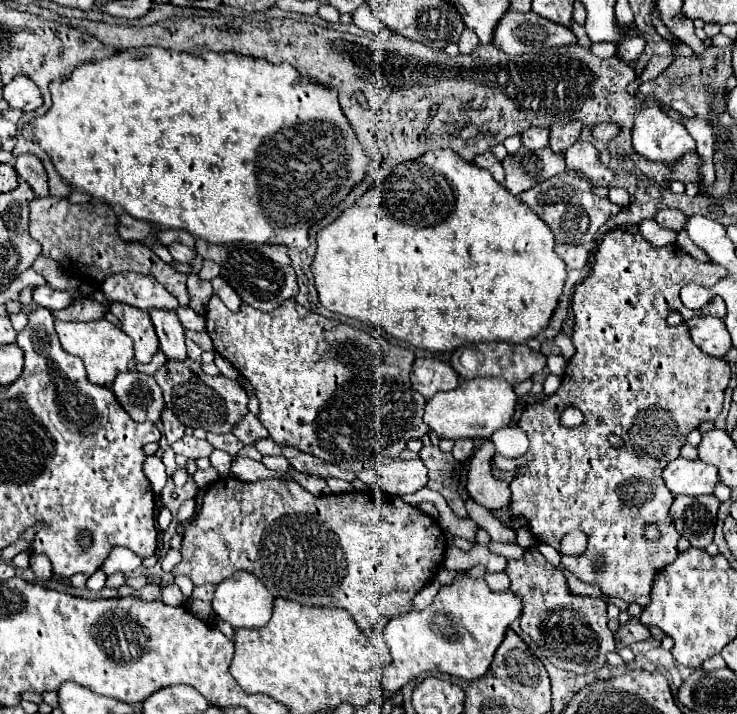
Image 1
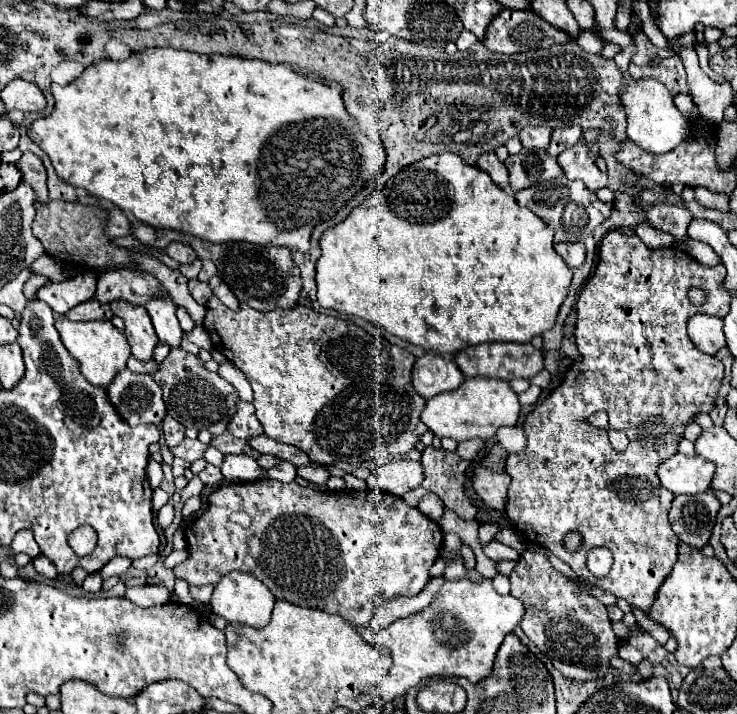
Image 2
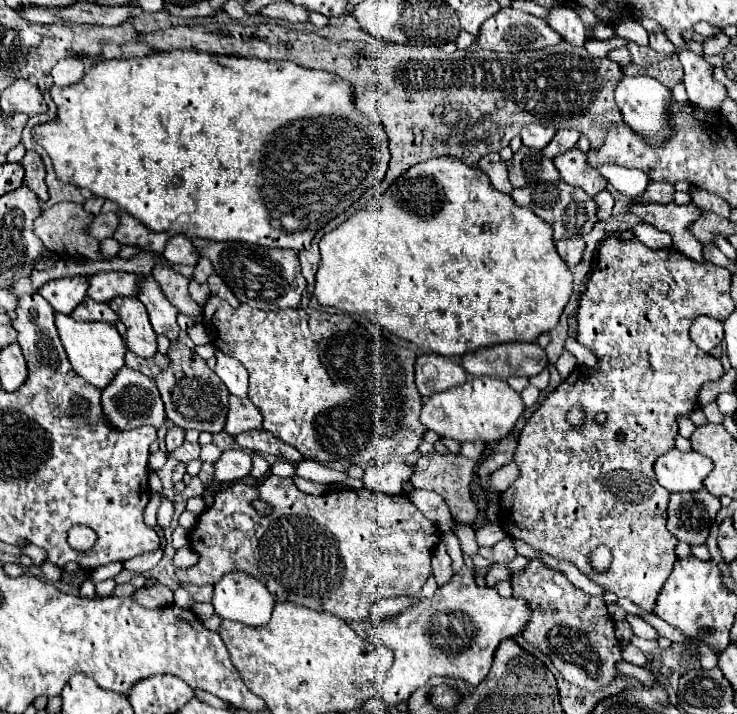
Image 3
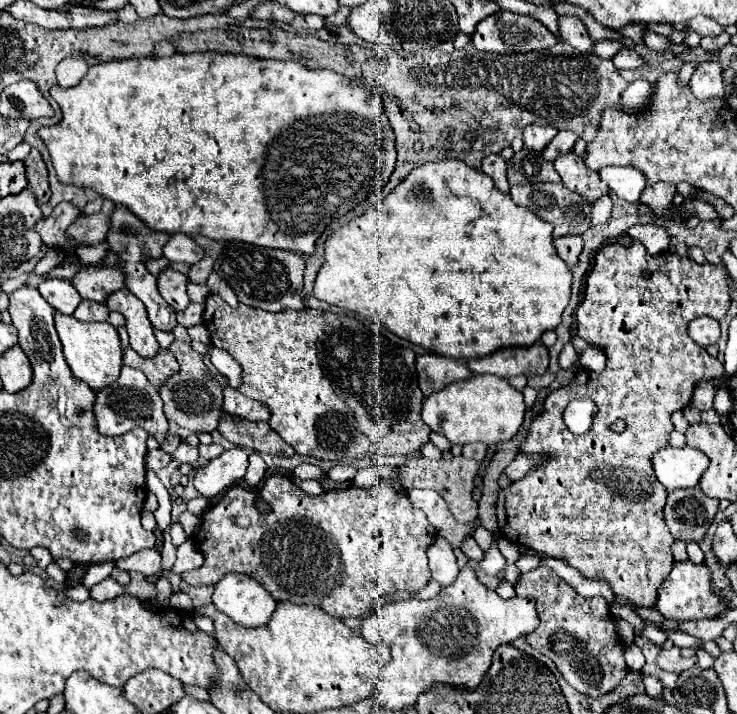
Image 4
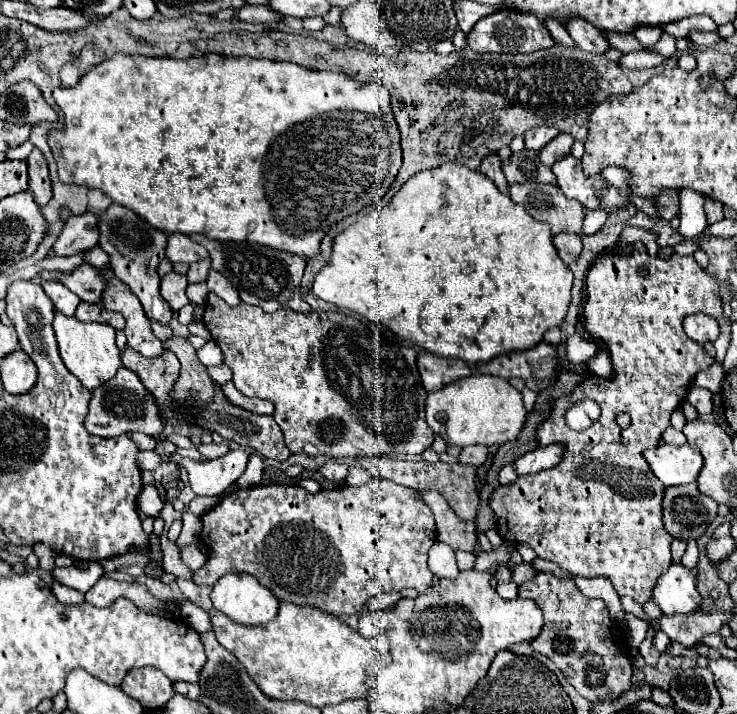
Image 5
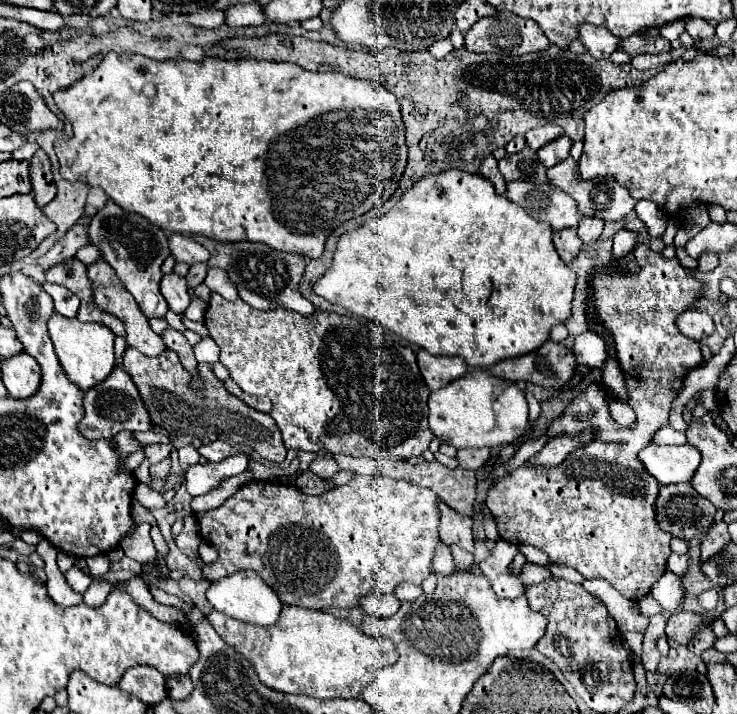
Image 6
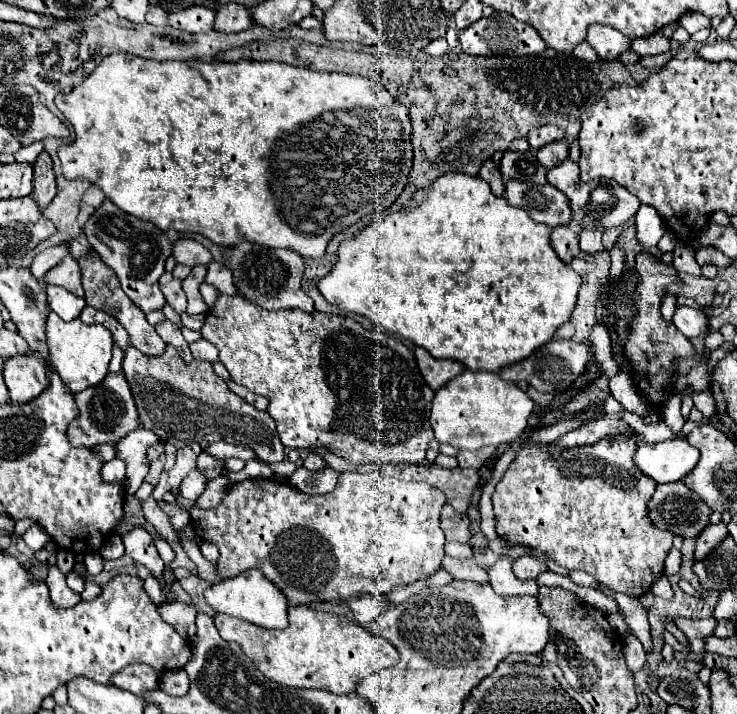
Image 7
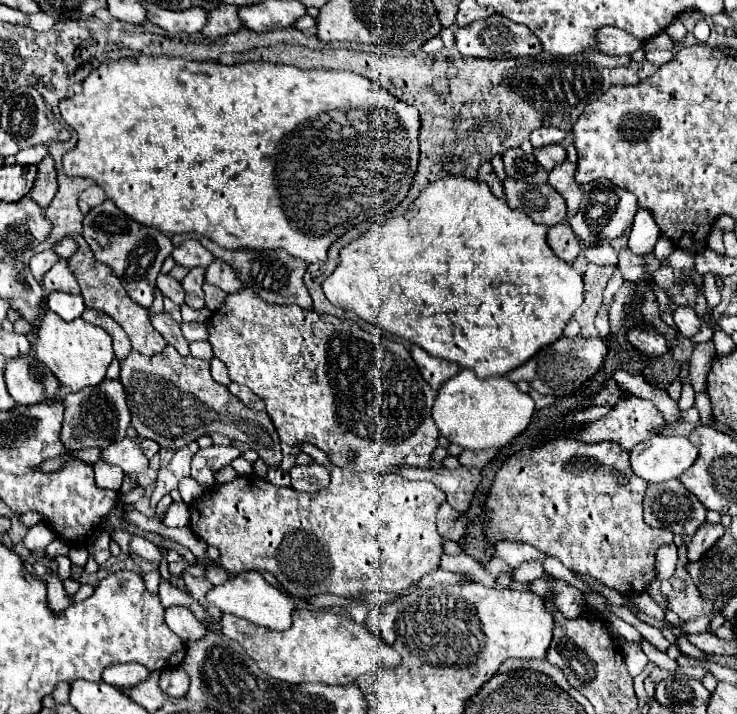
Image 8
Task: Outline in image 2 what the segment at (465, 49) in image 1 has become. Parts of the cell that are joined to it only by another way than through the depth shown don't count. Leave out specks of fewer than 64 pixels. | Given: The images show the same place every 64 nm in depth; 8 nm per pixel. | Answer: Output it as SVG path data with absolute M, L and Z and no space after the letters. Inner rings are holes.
M462 30L460 38L456 40L456 46L458 46L458 50L468 50L468 48L474 46L476 42L478 42L478 38L476 38L470 30Z

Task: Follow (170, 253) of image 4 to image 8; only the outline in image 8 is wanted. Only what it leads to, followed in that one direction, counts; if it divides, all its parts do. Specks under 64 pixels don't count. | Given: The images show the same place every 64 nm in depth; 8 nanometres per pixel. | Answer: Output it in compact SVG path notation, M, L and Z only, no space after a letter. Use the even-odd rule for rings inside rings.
M186 240L182 242L178 248L174 248L172 258L176 260L176 264L186 266L186 268L194 268L194 266L210 266L214 256L198 242L198 240Z

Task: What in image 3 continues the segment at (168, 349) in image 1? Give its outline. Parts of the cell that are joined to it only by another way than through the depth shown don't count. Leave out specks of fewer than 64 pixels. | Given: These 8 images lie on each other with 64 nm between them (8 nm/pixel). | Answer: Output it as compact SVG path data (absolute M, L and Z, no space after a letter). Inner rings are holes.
M146 276L142 280L142 290L138 300L146 306L154 332L158 336L166 336L170 342L176 342L180 334L180 328L176 324L178 310L168 302L168 298L164 296L164 292L160 290L160 286L154 282L152 276Z

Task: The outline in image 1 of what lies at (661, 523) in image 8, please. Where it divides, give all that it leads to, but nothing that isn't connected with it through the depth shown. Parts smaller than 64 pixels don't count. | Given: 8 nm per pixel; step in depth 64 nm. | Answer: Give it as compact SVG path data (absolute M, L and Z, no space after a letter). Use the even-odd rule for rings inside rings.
M676 496L670 516L678 534L688 538L694 548L704 550L714 540L718 506L720 500L716 496Z

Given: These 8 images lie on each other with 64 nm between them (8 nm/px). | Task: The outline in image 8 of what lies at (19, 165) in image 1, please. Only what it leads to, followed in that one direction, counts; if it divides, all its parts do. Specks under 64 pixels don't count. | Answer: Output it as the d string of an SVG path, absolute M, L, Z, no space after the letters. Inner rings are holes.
M48 154L40 164L38 164L38 176L36 176L36 182L30 190L30 198L42 206L42 208L48 208L48 204L52 202L54 194L58 190L58 184L56 184L56 168L54 168L54 160L52 156Z

